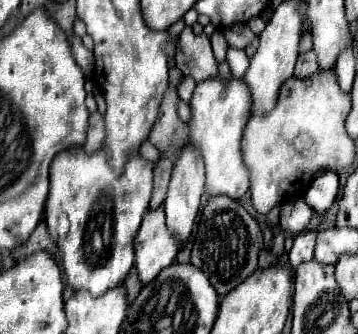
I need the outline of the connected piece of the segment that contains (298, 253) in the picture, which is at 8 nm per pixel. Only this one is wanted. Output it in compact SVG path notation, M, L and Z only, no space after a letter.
M308 230L308 232L302 232L294 238L294 246L288 254L292 268L314 258L314 236L316 236L316 230Z

